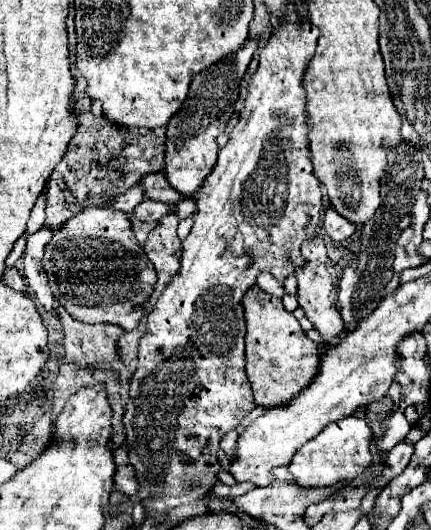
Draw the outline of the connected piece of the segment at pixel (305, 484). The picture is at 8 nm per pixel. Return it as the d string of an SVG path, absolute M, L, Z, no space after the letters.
M342 418L334 424L328 424L312 442L304 444L288 464L290 474L294 476L296 486L300 488L332 488L340 484L350 484L362 476L370 464L372 454L368 450L370 428L362 418Z

